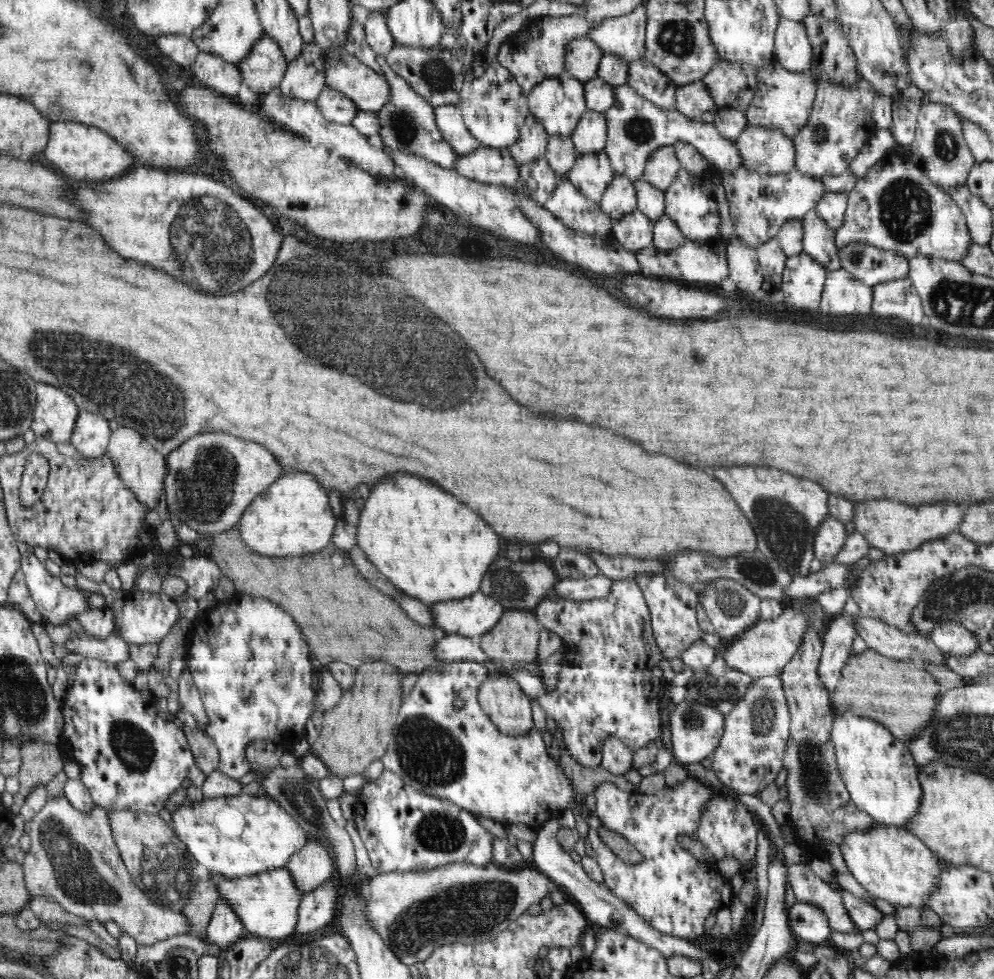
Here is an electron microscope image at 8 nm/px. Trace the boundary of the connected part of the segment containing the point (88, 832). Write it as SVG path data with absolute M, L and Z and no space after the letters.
M65 795L56 796L47 798L44 808L33 816L29 832L32 848L23 864L28 891L33 897L52 897L68 913L88 922L115 922L142 946L190 933L191 925L184 914L166 910L139 891L112 837L109 811L92 805L91 813L86 815Z

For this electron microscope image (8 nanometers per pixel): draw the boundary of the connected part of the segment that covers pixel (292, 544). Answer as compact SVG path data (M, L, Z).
M292 472L281 476L282 478L277 478L264 493L258 494L241 515L241 520L237 524L237 528L240 529L240 540L244 541L244 545L252 549L252 552L266 557L291 557L314 553L332 544L337 517L332 514L326 490L316 482L316 478L312 478L312 474L306 472Z

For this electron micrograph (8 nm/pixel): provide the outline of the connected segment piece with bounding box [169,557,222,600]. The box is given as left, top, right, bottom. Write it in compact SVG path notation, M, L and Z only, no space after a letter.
M190 557L182 560L180 566L170 568L169 574L184 579L188 584L186 592L198 600L213 590L222 572L216 561Z

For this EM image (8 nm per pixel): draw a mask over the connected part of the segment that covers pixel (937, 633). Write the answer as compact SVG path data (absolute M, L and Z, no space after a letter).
M958 623L939 624L928 633L928 636L938 650L946 655L967 657L978 650L978 640L974 633Z

